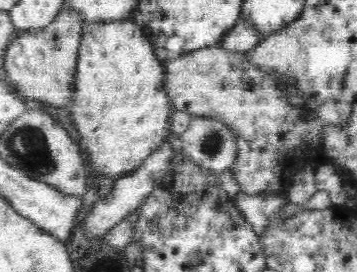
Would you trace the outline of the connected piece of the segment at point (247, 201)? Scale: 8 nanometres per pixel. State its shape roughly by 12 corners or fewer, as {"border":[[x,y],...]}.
{"border":[[244,195],[230,200],[259,239],[266,236],[278,197]]}

